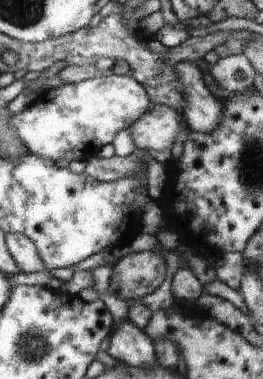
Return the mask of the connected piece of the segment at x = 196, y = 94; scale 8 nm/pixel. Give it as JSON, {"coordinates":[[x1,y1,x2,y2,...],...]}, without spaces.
{"coordinates":[[178,62,174,67,182,80,183,91,187,93,183,114,187,115,188,129,203,135,219,131,223,125,223,115,226,114,224,103,210,93,200,68,188,62]]}

